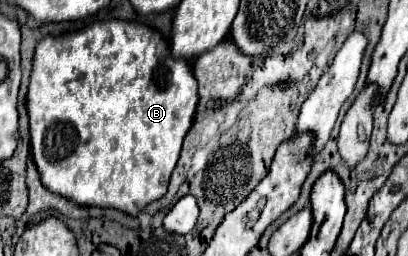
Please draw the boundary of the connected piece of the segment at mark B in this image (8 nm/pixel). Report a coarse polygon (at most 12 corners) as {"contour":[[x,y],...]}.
{"contour":[[150,26],[36,44],[30,152],[78,206],[166,194],[198,84]]}

